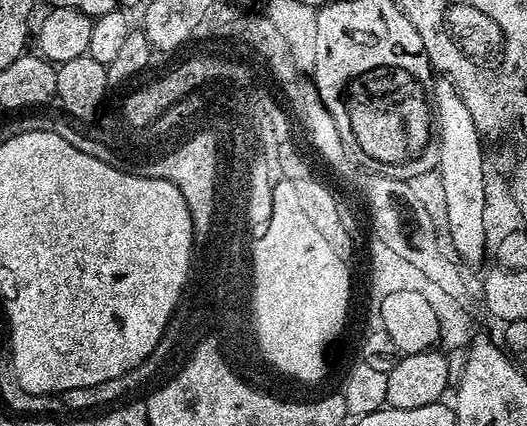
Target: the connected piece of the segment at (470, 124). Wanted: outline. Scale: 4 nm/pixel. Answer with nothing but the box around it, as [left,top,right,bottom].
[432,79,488,266]

